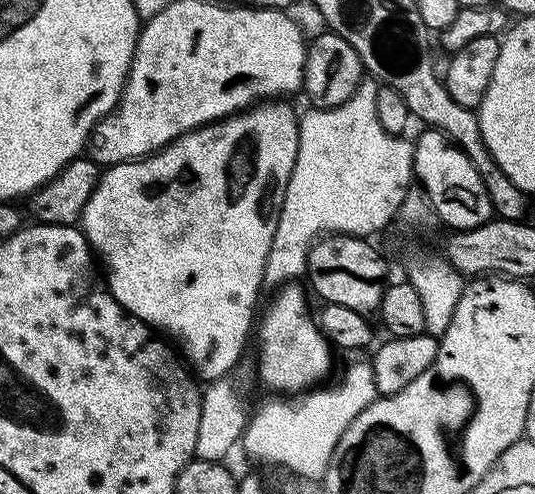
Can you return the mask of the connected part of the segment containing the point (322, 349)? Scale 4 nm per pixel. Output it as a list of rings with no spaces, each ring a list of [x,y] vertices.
[[[289,284],[279,287],[273,293],[276,295],[273,296],[272,303],[265,308],[264,315],[263,310],[259,315],[258,329],[254,334],[254,362],[258,367],[259,385],[264,385],[268,390],[276,390],[272,392],[280,396],[296,396],[319,387],[325,381],[323,378],[332,370],[333,347],[320,330],[314,310],[312,314],[308,307],[309,295],[305,287],[301,286]]]

